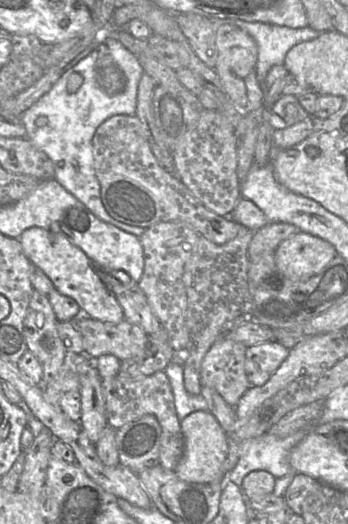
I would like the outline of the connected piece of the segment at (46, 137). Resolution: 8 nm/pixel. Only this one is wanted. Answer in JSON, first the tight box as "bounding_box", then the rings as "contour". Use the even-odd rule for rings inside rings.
{"bounding_box":[20,40,145,221],"contour":[[[108,40],[106,44],[102,45],[105,45],[109,50],[111,57],[125,76],[126,86],[121,92],[113,95],[108,94],[98,83],[98,61],[100,57],[99,48],[101,47],[101,45],[99,45],[98,48],[91,51],[71,68],[64,71],[52,88],[22,113],[20,120],[26,129],[25,138],[27,138],[38,149],[45,152],[54,162],[55,173],[53,179],[72,193],[97,218],[104,221],[94,212],[94,210],[91,209],[92,200],[94,202],[98,198],[98,203],[100,200],[100,183],[96,176],[94,167],[92,138],[98,126],[106,119],[115,115],[136,115],[138,84],[145,72],[139,59],[120,41]]]}

